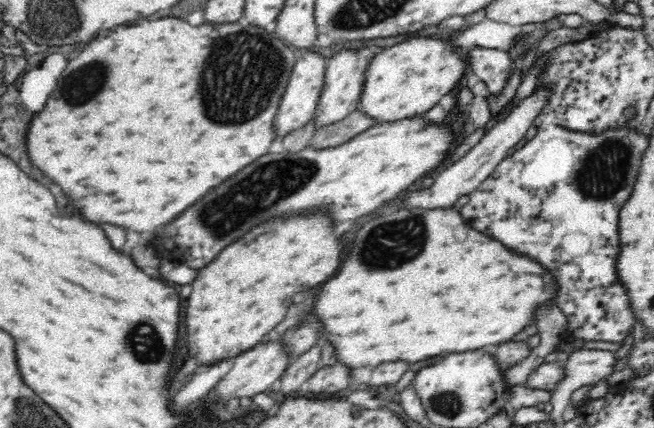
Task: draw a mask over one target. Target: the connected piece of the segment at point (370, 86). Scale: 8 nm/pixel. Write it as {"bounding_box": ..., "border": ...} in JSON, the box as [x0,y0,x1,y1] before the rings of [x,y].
{"bounding_box":[359,37,470,122],"border":[[[415,37],[401,42],[395,46],[382,49],[375,54],[368,62],[364,73],[359,112],[371,118],[373,122],[396,122],[404,118],[412,118],[424,114],[430,110],[437,102],[448,94],[456,86],[456,82],[465,76],[470,68],[465,62],[464,54],[457,54],[453,46],[447,40],[434,39],[434,37]]]}

